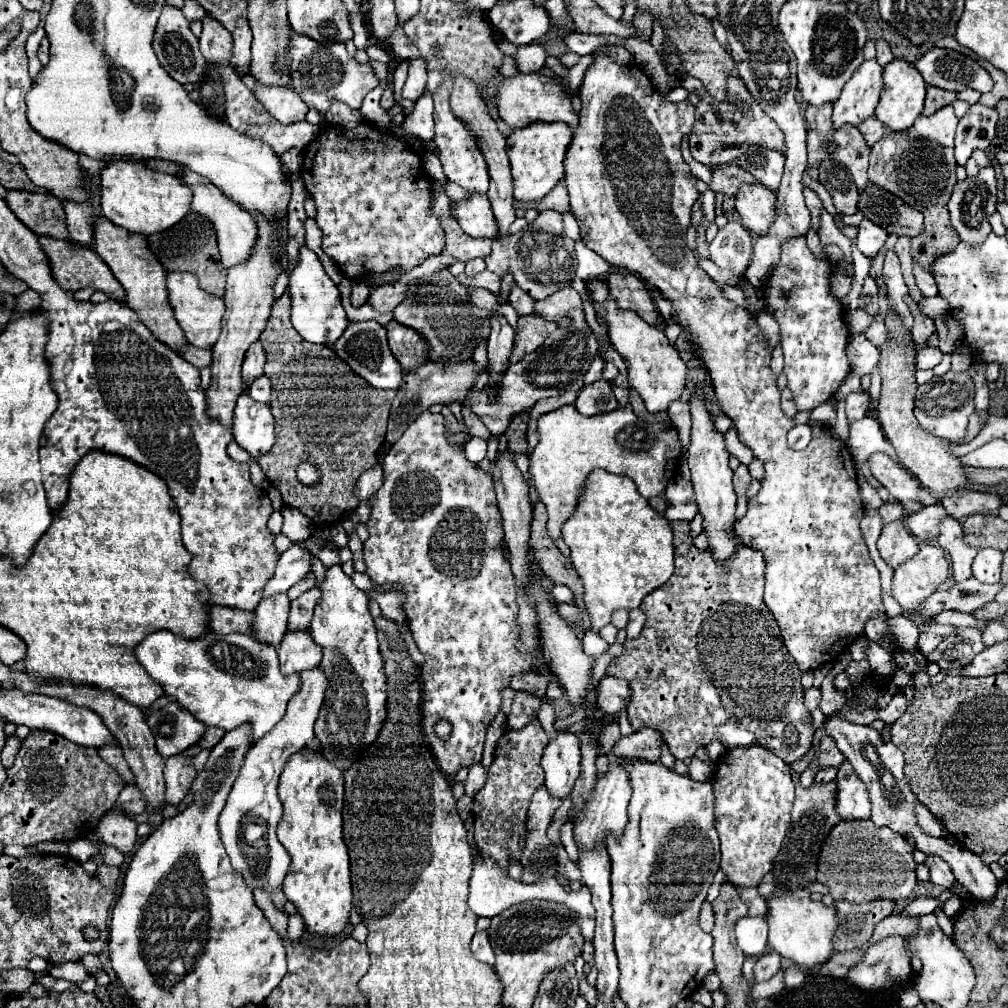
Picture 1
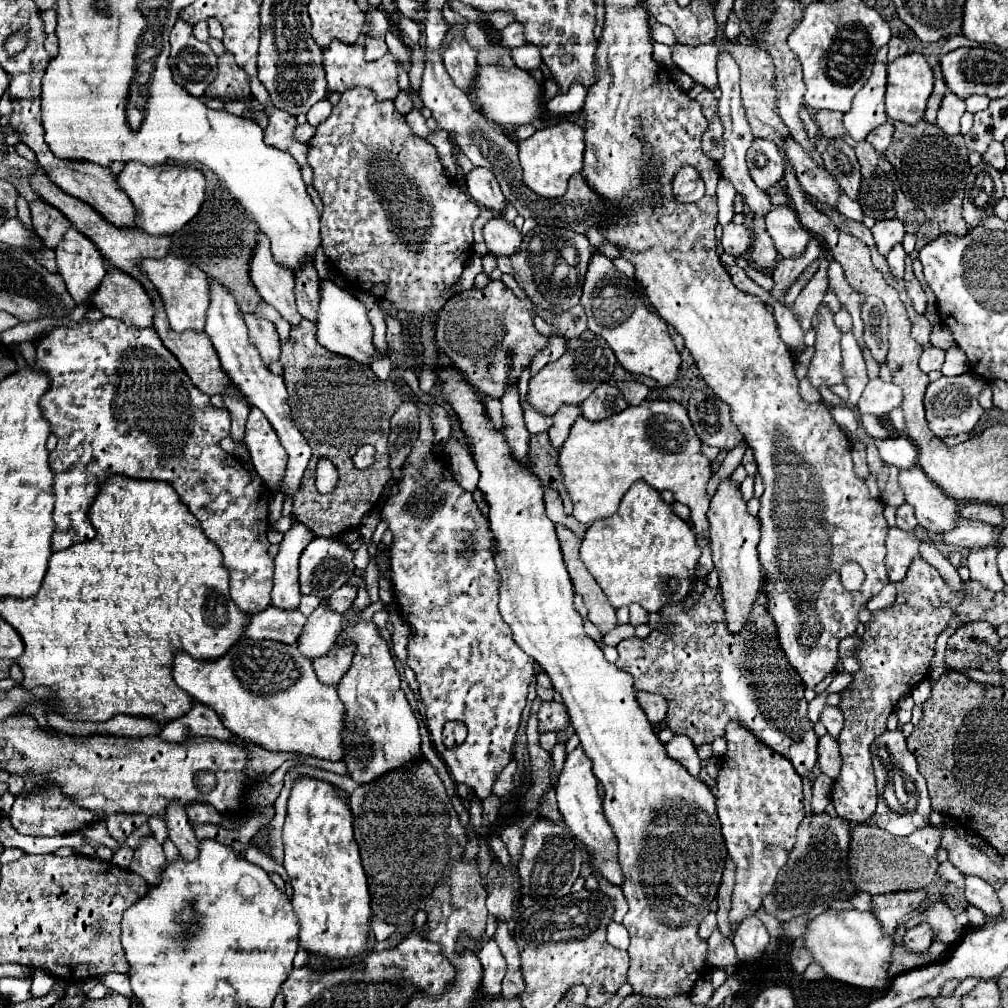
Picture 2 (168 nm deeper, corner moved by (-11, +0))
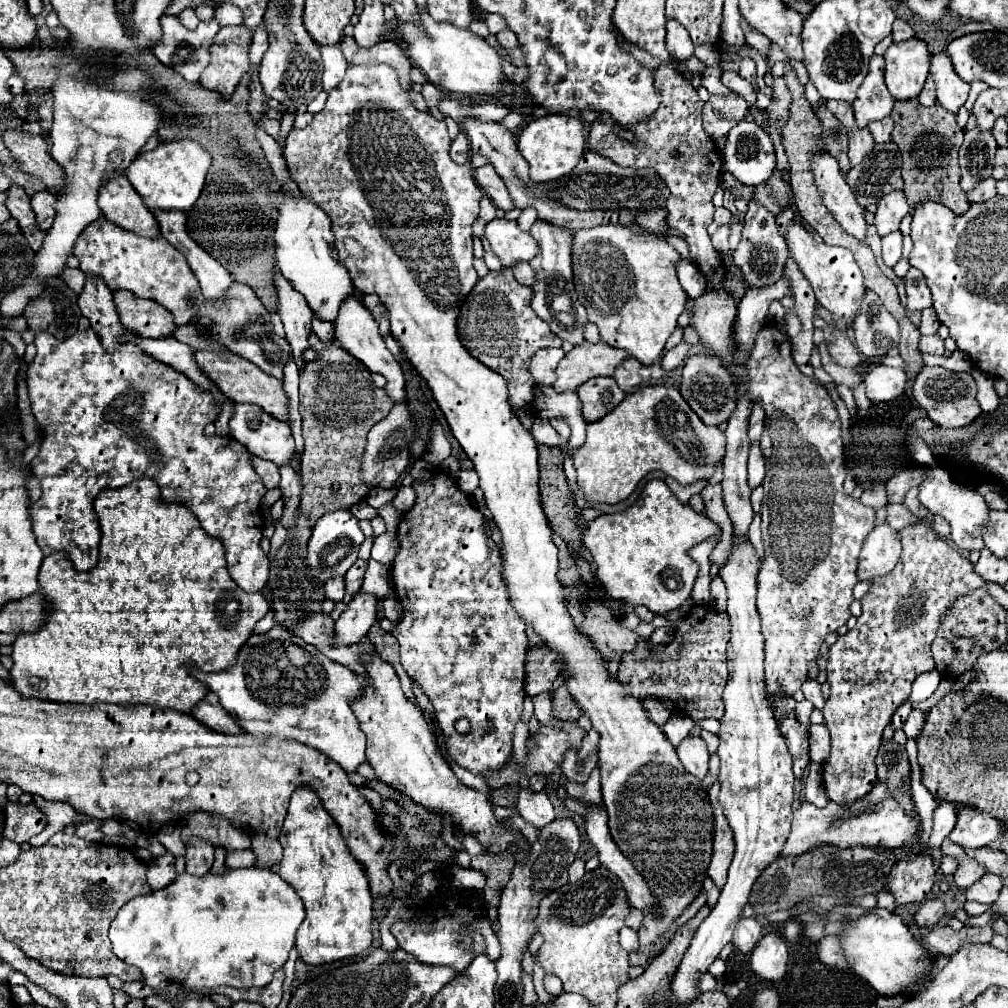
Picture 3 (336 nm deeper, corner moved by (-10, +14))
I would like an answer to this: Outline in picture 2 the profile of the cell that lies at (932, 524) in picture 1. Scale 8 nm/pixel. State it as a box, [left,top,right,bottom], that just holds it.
[941,518,999,548]

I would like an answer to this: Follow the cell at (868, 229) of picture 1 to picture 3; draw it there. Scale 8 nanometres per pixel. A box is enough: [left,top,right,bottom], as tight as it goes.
[876,190,910,236]

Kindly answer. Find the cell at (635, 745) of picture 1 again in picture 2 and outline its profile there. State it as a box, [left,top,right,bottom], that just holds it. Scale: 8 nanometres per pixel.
[665,734,701,776]

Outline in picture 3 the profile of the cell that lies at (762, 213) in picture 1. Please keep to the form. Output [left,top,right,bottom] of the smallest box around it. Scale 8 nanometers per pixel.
[786,222,866,332]

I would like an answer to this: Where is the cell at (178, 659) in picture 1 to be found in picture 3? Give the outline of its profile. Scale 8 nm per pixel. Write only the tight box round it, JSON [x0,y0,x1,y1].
[194,626,366,774]

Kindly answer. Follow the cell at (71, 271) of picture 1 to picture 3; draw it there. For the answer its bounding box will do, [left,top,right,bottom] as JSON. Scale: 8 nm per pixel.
[114,290,176,338]

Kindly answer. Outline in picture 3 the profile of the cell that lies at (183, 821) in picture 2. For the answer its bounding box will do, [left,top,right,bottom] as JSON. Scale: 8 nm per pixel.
[186,840,214,876]

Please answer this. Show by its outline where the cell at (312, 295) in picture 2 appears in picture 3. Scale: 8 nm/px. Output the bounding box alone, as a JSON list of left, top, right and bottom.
[314,316,334,344]

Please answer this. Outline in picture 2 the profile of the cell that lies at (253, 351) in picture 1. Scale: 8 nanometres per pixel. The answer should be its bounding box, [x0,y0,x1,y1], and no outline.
[245,316,279,364]

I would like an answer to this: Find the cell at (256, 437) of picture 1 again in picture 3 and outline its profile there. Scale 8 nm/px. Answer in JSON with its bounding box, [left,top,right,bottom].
[228,402,294,466]

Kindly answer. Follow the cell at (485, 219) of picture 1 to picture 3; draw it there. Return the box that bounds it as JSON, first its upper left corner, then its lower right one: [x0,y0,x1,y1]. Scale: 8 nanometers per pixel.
[484,218,538,268]

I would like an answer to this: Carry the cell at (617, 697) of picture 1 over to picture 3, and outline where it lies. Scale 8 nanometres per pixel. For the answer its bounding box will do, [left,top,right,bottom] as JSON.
[644,698,672,726]

